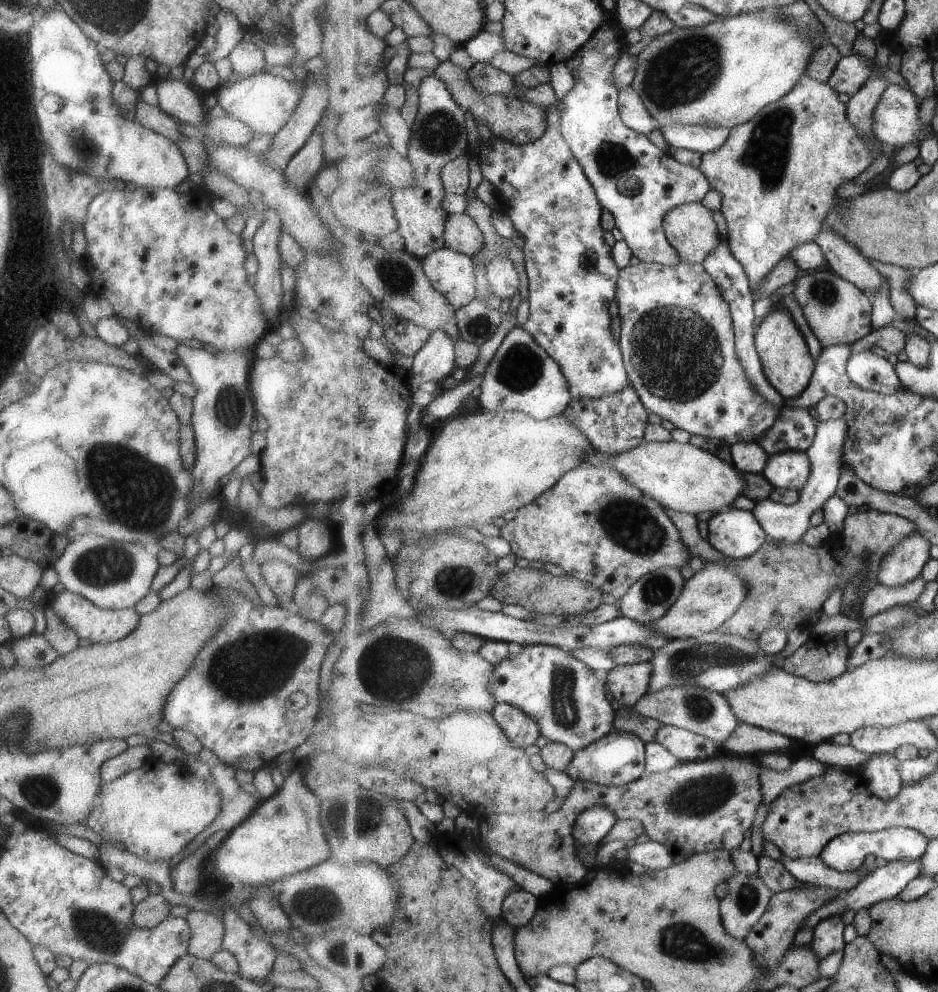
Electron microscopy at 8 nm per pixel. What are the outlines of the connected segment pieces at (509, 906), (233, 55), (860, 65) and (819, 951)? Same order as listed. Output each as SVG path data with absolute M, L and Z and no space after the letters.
M516 889L509 892L509 896L503 902L503 914L501 917L514 929L526 925L535 914L539 900L530 892Z
M239 41L239 44L229 52L232 75L246 77L267 69L264 52L253 43Z
M859 54L844 56L827 83L838 93L844 92L853 96L872 73L871 68L861 59L869 60Z
M837 915L833 916L833 918L821 920L821 922L813 928L810 946L811 950L815 952L815 960L817 960L817 962L846 947L842 939L843 927L844 925Z

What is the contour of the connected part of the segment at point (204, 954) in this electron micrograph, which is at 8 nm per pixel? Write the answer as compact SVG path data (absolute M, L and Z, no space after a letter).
M189 911L186 916L190 928L187 953L200 959L210 959L222 948L223 921L209 911Z

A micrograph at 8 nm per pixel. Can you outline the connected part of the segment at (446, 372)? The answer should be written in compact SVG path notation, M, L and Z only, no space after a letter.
M432 331L430 341L414 356L410 378L416 385L435 380L440 386L455 370L455 339L445 331Z

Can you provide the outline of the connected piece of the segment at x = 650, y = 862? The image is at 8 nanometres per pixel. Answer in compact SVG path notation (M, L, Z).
M653 839L635 844L627 852L629 860L643 865L649 871L660 871L673 865L674 856L668 846Z

